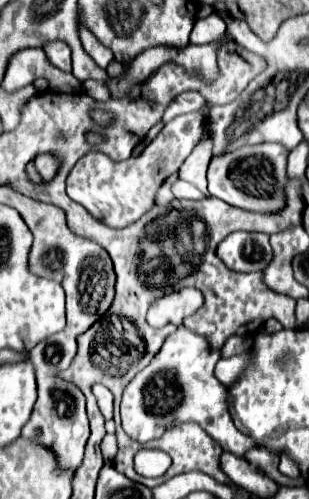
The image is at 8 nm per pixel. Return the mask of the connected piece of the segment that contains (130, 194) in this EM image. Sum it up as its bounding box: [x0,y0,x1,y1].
[66,102,212,228]

